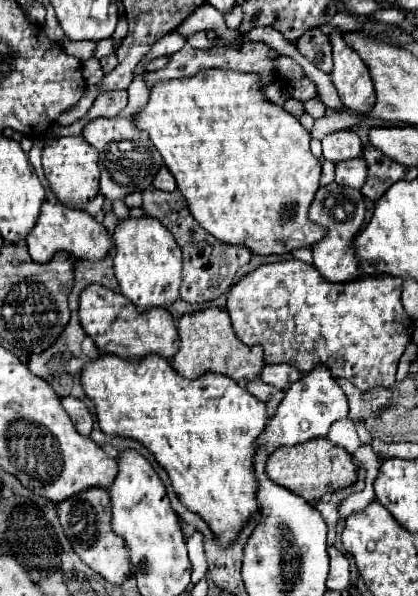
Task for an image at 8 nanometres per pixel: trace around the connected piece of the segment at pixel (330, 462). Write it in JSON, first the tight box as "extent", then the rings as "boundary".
{"extent":[265,437,357,501],"boundary":[[[325,437],[309,439],[307,443],[299,445],[283,445],[277,447],[265,467],[269,479],[273,479],[277,485],[293,491],[295,495],[303,497],[305,501],[317,501],[325,493],[349,487],[357,481],[357,465],[353,463],[353,457],[339,445],[331,443]]]}

